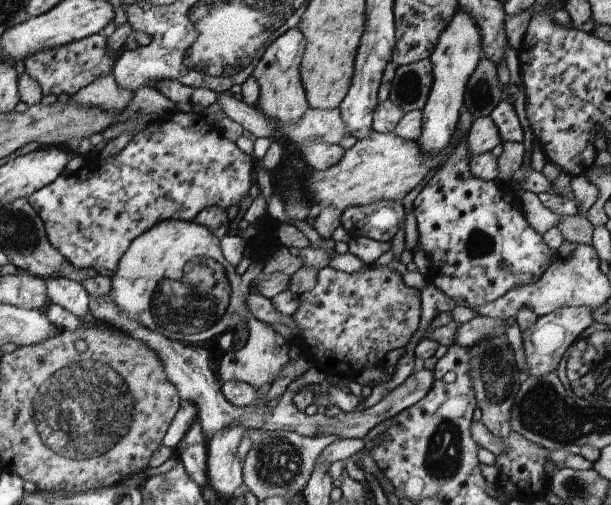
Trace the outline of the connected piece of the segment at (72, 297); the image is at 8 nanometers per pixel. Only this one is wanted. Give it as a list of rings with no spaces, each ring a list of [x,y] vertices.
[[[51,277],[45,281],[45,287],[48,303],[60,305],[81,321],[90,313],[90,295],[80,282]]]

